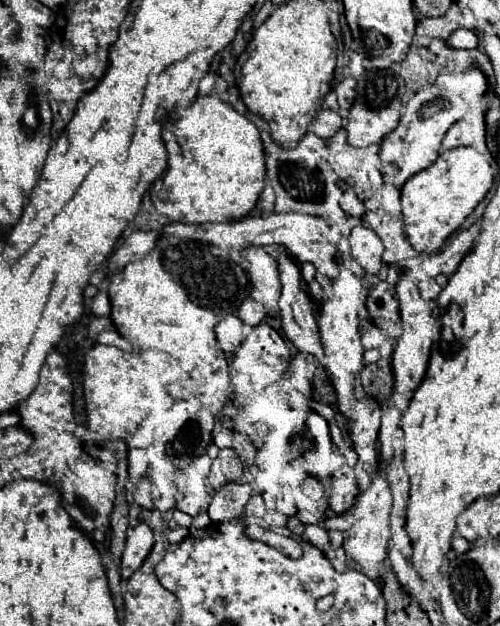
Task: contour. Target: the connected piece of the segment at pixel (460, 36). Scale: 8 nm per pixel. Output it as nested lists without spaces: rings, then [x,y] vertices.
[[[456,29],[446,39],[446,45],[454,47],[454,49],[476,49],[478,43],[480,43],[478,35],[472,33],[472,31],[468,31],[468,29]]]

